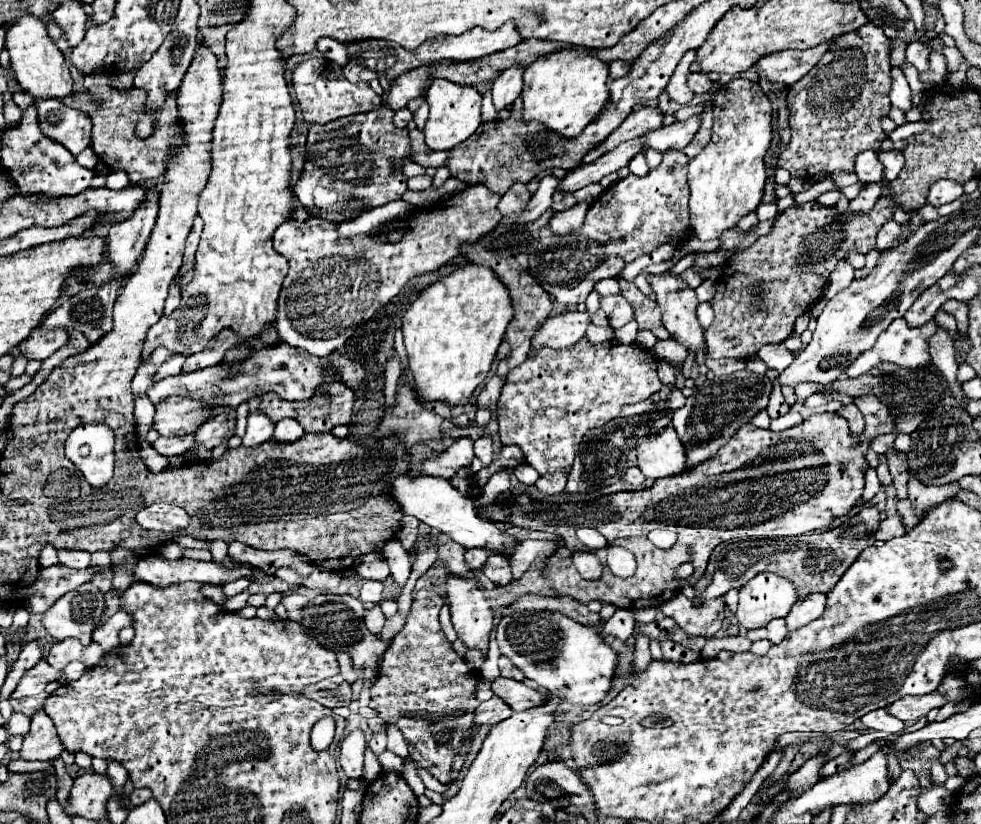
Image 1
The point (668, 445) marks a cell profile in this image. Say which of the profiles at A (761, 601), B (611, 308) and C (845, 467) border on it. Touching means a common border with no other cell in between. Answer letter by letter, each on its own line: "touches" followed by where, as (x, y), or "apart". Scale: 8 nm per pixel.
A: apart
B: apart
C: touches (671, 476)

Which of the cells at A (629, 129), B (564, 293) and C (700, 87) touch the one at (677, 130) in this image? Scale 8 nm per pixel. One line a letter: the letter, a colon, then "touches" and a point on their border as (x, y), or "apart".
A: touches (650, 130)
B: touches (691, 141)
C: apart

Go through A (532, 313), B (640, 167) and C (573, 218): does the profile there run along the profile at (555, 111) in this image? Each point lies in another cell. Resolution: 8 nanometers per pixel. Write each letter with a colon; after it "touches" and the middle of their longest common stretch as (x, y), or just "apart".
A: apart
B: apart
C: apart

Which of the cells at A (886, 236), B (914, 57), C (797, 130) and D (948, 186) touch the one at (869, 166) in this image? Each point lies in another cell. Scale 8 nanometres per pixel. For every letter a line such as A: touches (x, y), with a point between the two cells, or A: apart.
A: apart
B: apart
C: touches (860, 152)
D: apart

